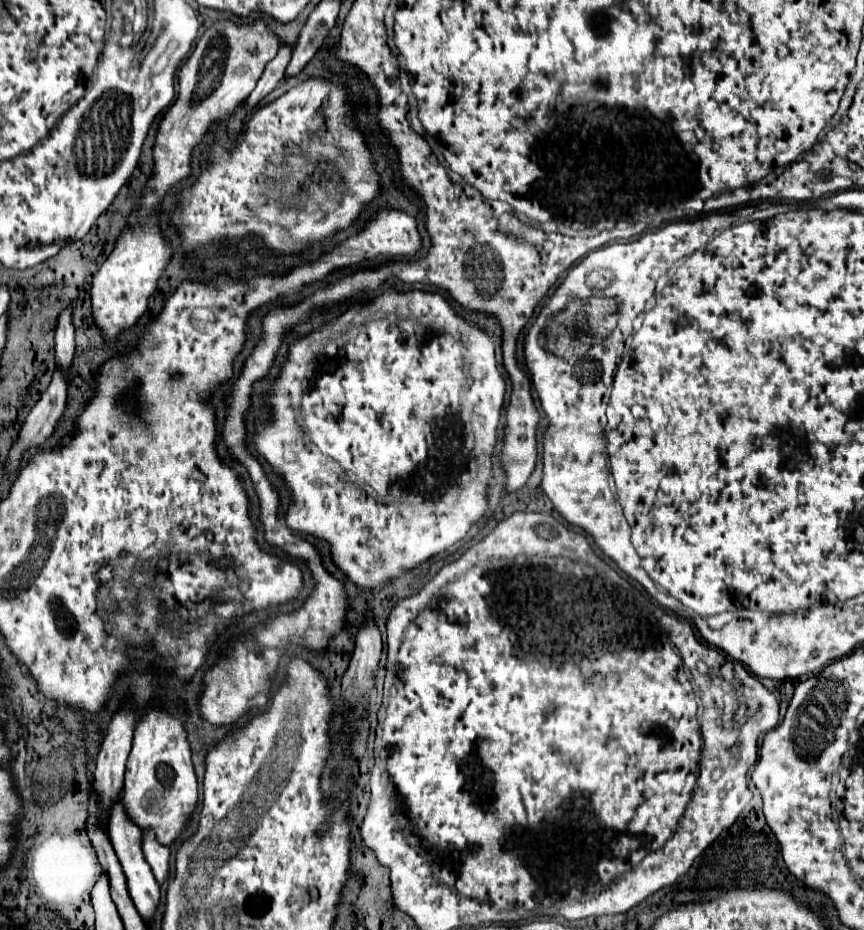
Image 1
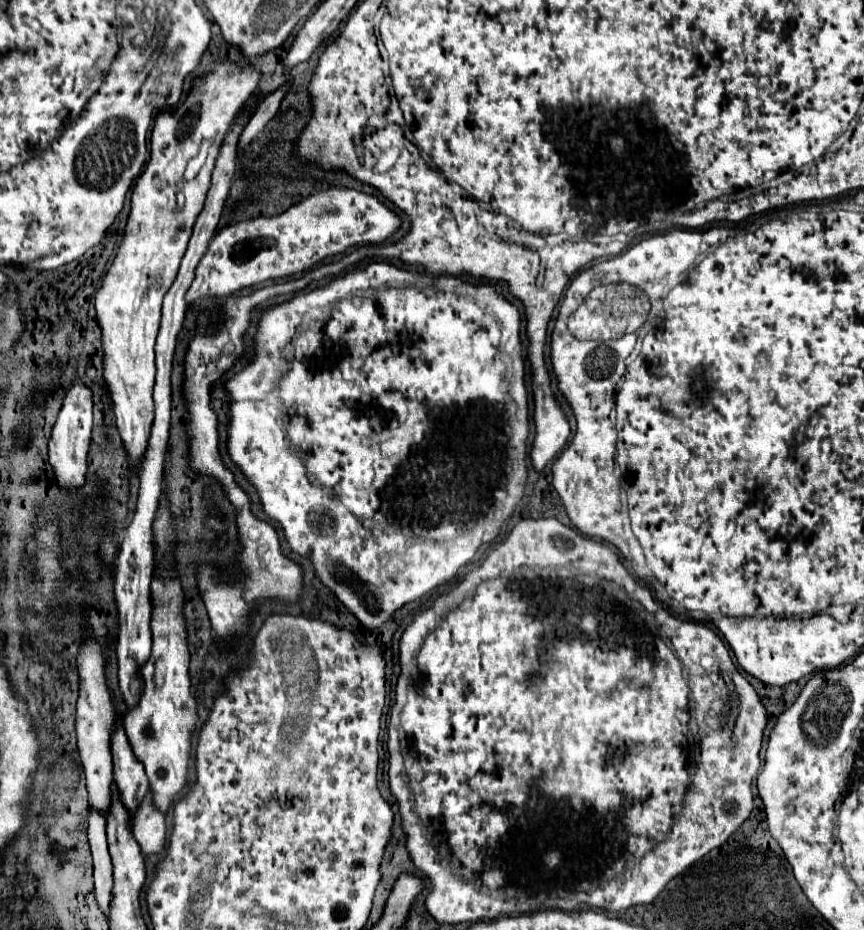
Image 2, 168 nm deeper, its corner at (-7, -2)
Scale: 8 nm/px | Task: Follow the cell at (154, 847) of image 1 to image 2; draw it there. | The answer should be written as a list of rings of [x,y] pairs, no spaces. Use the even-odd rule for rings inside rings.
[[[151,794],[145,796],[145,800],[141,802],[141,806],[135,814],[133,836],[145,856],[159,854],[165,848],[165,842],[167,842],[165,816],[153,806]]]

